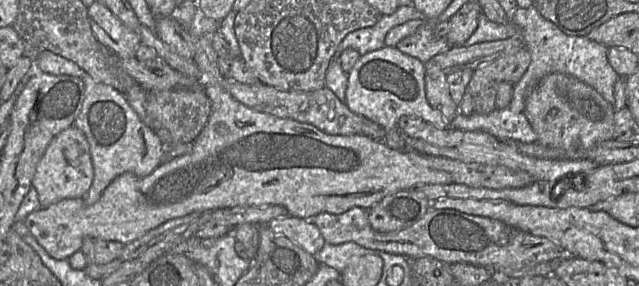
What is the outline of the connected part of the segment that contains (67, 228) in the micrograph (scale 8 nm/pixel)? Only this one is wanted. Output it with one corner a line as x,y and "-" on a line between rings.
190,33
189,35
193,45
194,61
201,73
199,85
203,87
212,103
212,110
209,119
200,134
192,142
191,151
185,155
170,158
166,162
160,164
151,174
146,177
138,177
131,172
125,172
119,175
107,186
100,199
92,205
87,205
83,198
63,199
57,203
51,204
46,208
40,208
39,210
27,215
27,217
24,219
26,228
36,239
39,245
42,246
52,258
57,260
67,260
73,253
81,249
82,243
87,237
95,240
102,239
128,244
141,238
148,231
171,219
183,217
196,212
242,206
280,205
287,209
289,216
299,217
307,221
311,221
314,216
320,213
338,215
354,207
361,207
369,210
387,195
396,193
398,191
416,189
419,186
427,184
454,183
453,177
450,173
431,169
425,166
425,161
423,158
411,150
395,150
387,146
383,141
373,140
361,135
329,135
311,124
301,123
292,119
278,118
270,114
257,112
244,106
236,101
225,89
226,79
219,71
218,55
212,47
212,35

